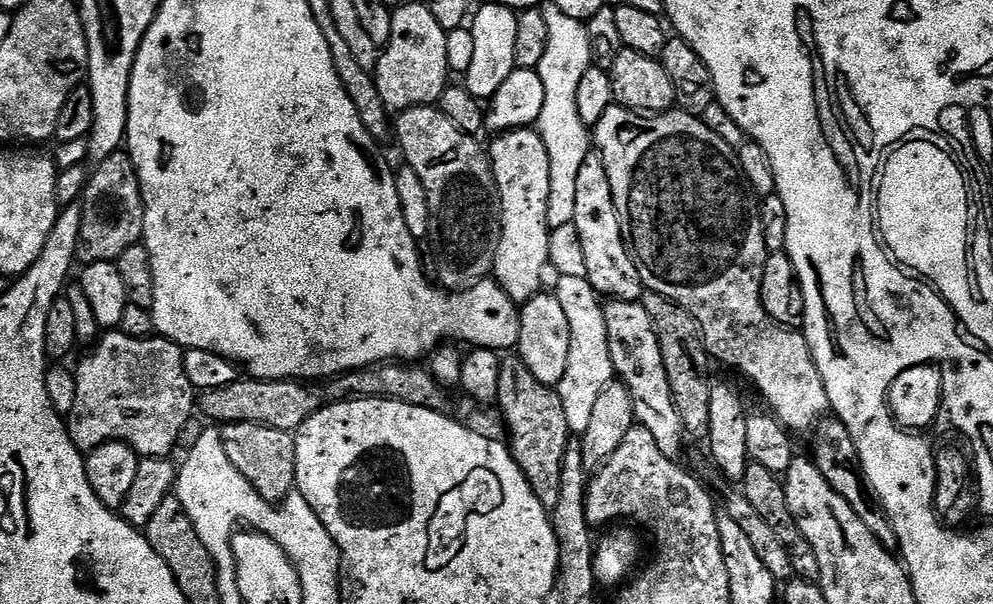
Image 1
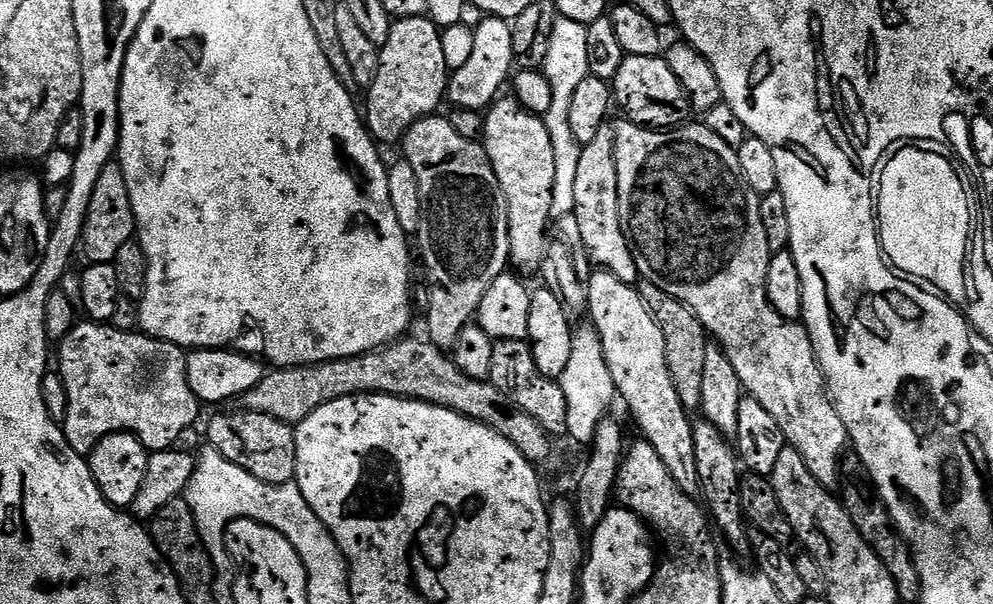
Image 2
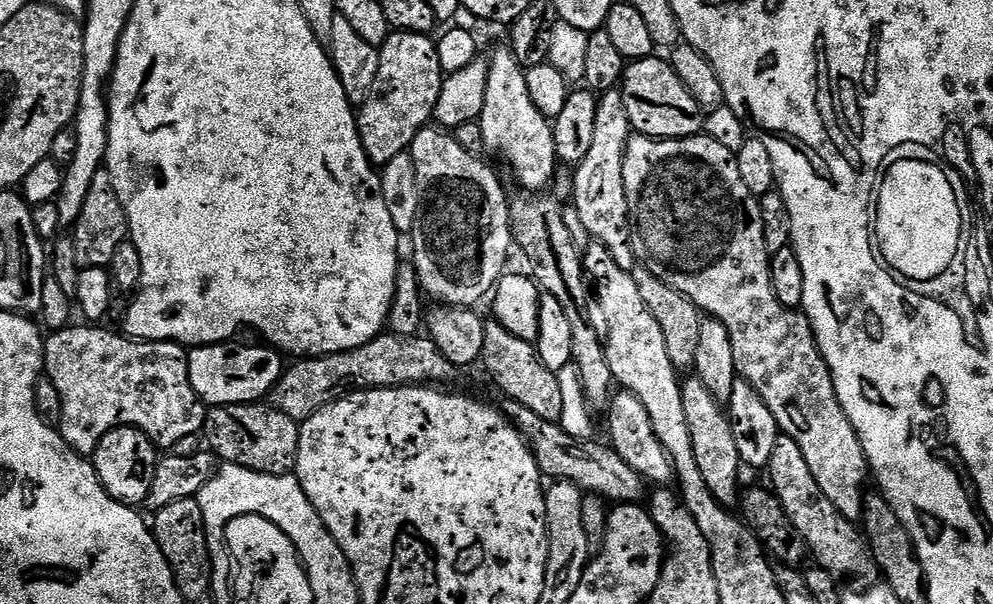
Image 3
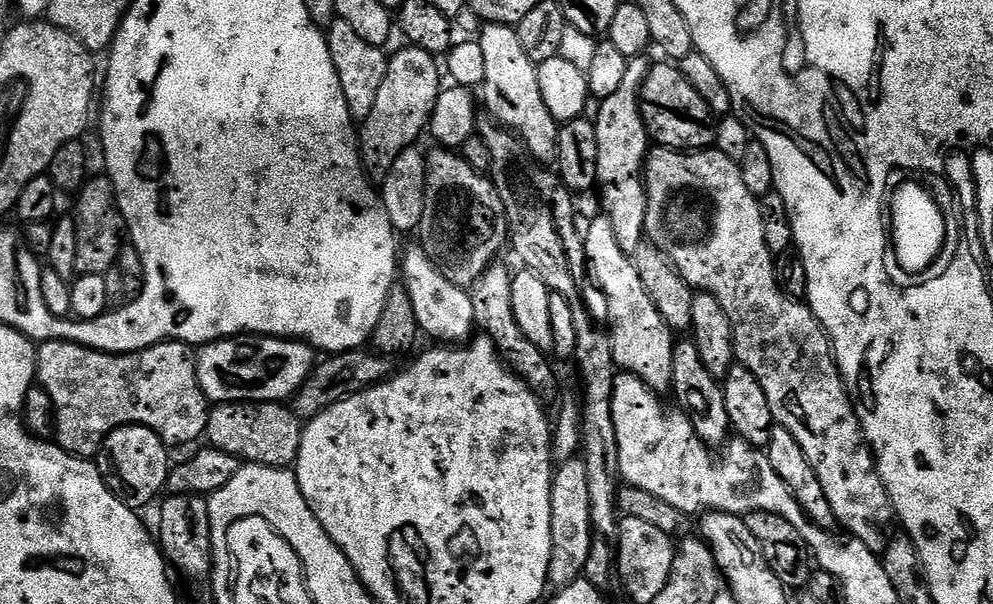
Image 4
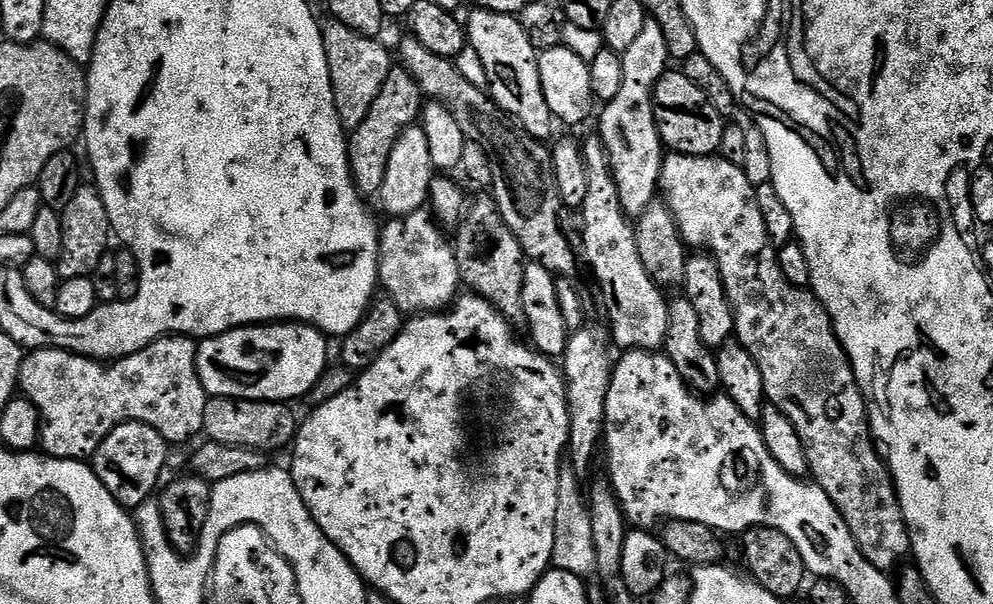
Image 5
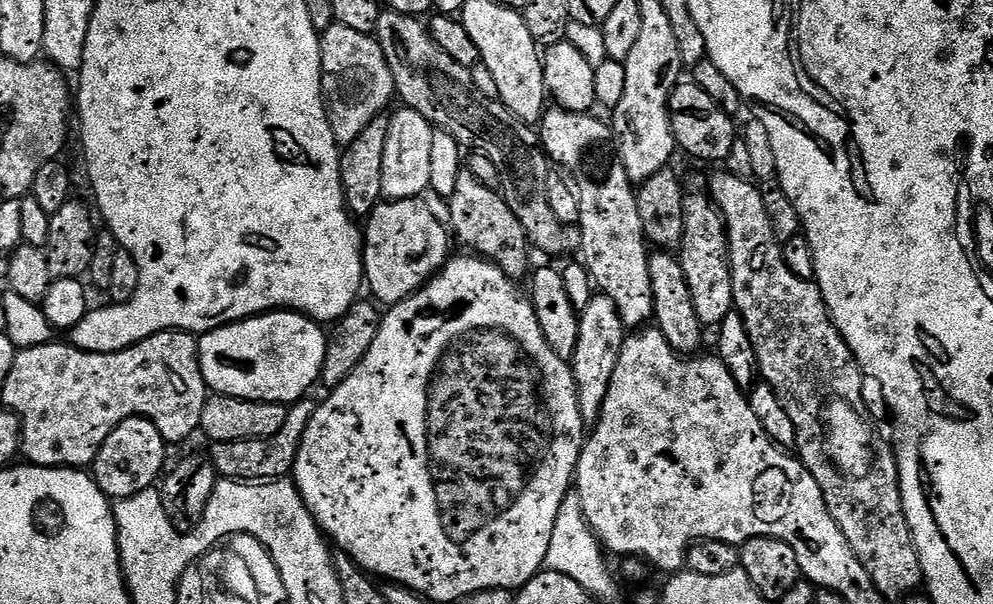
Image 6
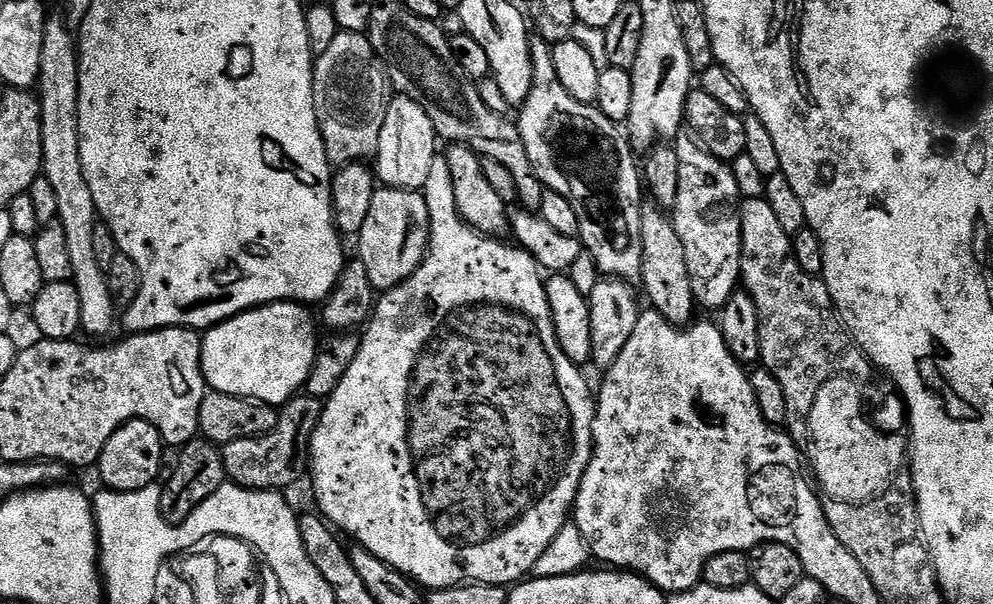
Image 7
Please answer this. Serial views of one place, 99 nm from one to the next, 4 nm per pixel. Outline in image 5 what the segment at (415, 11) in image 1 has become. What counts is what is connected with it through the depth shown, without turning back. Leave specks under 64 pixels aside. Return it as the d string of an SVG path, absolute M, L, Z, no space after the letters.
M393 67L392 73L382 86L382 94L374 98L374 106L370 106L370 114L366 114L366 122L362 126L351 129L348 136L348 161L352 171L352 181L365 198L379 197L382 182L386 182L386 166L390 158L390 150L398 142L398 138L407 128L413 127L421 119L426 107L426 97L420 91L418 82L403 67Z

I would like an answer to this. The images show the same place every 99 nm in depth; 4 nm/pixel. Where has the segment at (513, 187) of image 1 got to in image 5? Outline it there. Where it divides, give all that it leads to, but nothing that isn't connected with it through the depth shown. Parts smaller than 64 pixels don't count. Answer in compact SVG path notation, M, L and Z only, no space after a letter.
M479 10L471 14L473 16L466 20L466 40L478 58L482 58L486 88L493 102L507 116L513 116L535 140L551 141L554 117L543 97L538 53L530 38L526 38L526 30L522 30L516 16Z

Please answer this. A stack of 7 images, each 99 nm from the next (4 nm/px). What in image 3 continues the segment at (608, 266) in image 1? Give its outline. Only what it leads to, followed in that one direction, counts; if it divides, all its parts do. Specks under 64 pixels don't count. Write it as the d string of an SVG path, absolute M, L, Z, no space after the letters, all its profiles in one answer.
M623 91L603 93L596 105L594 142L590 146L590 154L586 154L581 164L575 165L571 195L591 239L607 248L610 258L614 258L614 262L618 262L618 266L622 266L622 270L627 272L631 272L638 264L638 252L632 245L634 237L632 224L628 220L626 182L623 178L626 146L633 135L632 123L626 114Z

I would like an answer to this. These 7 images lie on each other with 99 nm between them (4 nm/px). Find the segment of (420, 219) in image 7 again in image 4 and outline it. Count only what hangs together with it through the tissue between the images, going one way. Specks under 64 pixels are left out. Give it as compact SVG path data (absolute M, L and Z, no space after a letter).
M413 246L405 256L403 253L398 272L414 305L414 318L425 337L428 335L432 342L443 342L448 346L460 346L473 339L477 327L469 289L454 286L454 282L450 282L450 278L436 268L434 261L419 246Z

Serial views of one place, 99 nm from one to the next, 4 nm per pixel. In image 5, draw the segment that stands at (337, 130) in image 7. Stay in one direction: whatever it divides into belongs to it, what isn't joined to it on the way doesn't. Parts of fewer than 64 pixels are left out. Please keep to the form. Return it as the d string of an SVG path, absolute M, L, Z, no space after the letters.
M328 22L323 25L322 31L338 118L344 129L351 130L366 122L366 114L370 114L374 98L382 94L382 86L392 73L394 60L388 57L388 52L379 44L381 42L379 39L358 34L350 30L350 26Z

